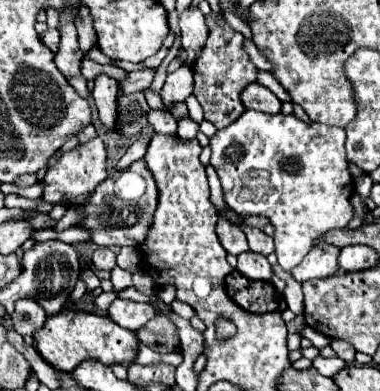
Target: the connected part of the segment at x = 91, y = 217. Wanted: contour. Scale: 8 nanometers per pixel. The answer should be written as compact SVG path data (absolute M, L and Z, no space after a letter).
M143 160L143 178L147 182L147 190L139 200L117 198L113 192L113 184L115 184L117 176L111 176L105 182L101 182L99 190L95 190L95 194L91 196L91 202L87 202L87 206L81 206L81 210L85 212L85 220L81 224L91 232L91 242L95 242L99 246L133 246L133 248L145 244L147 232L153 224L153 214L157 210L157 198L159 198L157 184L155 184L145 160Z

